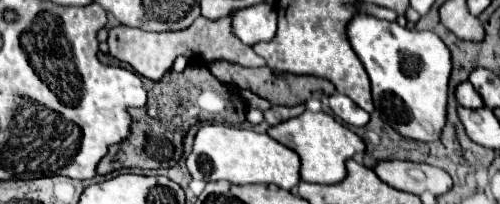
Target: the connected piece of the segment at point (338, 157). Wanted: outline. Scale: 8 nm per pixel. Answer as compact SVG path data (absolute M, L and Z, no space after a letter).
M307 109L299 117L269 127L267 133L285 147L295 149L295 153L301 157L301 179L309 183L339 183L347 177L345 161L357 153L365 153L363 139L323 111L313 113Z

